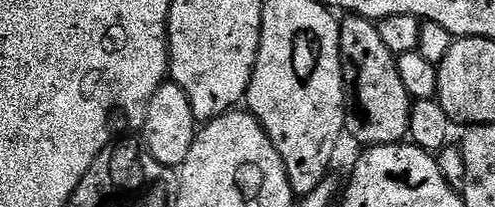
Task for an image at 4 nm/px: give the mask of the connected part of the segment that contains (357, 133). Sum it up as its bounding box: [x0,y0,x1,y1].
[339,16,413,147]

